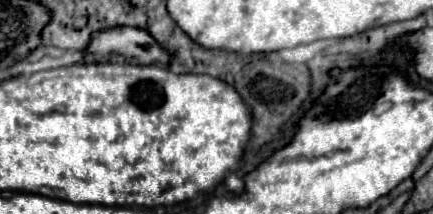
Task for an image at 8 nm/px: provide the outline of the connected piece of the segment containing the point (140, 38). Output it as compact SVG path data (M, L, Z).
M113 28L95 32L85 62L105 62L109 54L121 54L131 64L167 64L169 54L139 28Z

